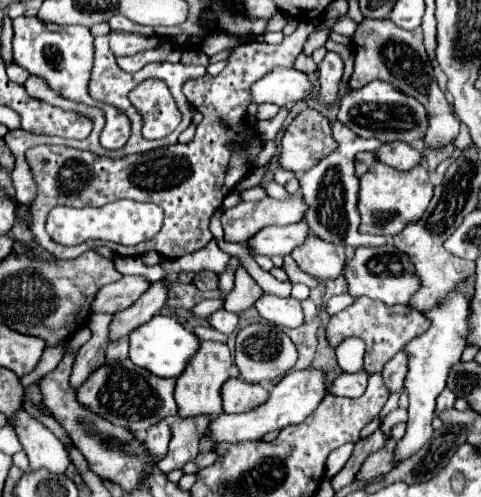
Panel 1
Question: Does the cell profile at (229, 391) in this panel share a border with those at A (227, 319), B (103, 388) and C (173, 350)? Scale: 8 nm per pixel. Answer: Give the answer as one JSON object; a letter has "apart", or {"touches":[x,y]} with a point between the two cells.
{"A":"apart","B":"apart","C":"apart"}

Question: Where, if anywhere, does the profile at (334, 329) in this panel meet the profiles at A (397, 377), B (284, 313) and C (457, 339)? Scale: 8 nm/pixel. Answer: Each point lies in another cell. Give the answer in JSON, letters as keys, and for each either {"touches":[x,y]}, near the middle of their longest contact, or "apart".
{"A":{"touches":[391,358]},"B":"apart","C":{"touches":[419,334]}}

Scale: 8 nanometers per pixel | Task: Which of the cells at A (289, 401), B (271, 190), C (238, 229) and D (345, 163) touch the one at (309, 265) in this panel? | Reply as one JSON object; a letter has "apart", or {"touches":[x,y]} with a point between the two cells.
{"A":"apart","B":"apart","C":"apart","D":{"touches":[329,241]}}

